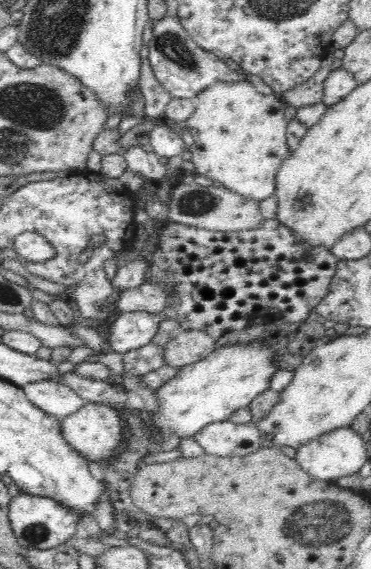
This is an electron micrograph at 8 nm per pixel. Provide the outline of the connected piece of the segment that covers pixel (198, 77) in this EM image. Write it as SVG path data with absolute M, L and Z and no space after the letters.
M163 17L153 22L153 38L149 45L149 60L151 68L159 83L163 85L172 97L192 98L201 93L207 85L219 83L233 83L233 81L245 81L247 77L243 73L237 73L229 69L227 63L217 58L213 53L204 51L189 37L178 17Z

